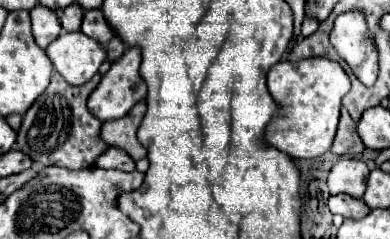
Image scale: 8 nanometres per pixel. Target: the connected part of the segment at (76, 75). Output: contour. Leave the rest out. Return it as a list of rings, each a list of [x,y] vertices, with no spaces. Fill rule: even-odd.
[[[82,31],[58,35],[46,47],[46,55],[50,57],[54,69],[70,85],[82,85],[90,81],[100,63],[106,59],[104,47],[98,41],[86,37]]]

